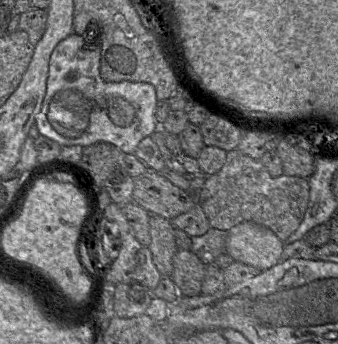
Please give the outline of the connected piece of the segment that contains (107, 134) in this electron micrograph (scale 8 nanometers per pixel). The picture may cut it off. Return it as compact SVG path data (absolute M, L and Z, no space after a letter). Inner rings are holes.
M72 32L60 41L51 53L45 97L36 116L39 133L63 146L87 147L98 142L109 142L126 154L134 154L139 142L154 135L160 126L156 119L158 99L154 86L147 82L107 82L100 75L101 39L89 39L87 34Z

